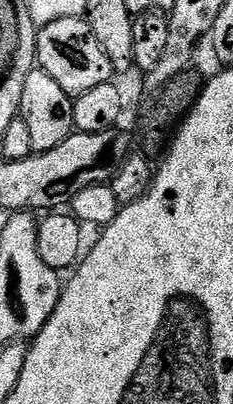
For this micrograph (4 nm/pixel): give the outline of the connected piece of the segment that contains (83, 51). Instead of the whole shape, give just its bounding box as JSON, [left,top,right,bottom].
[37,16,115,97]

